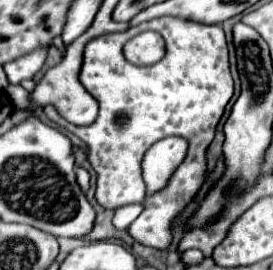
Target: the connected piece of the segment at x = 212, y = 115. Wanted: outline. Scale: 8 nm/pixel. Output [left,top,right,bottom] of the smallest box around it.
[41,17,233,249]

